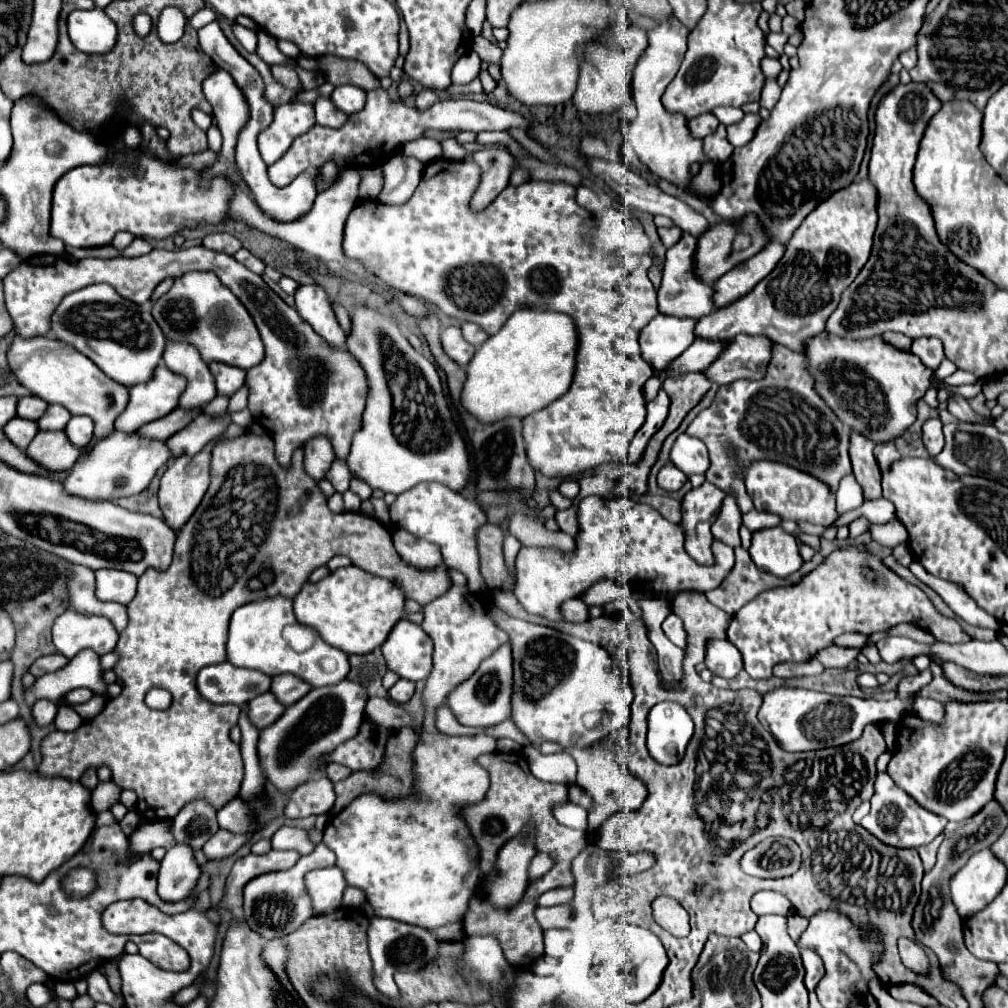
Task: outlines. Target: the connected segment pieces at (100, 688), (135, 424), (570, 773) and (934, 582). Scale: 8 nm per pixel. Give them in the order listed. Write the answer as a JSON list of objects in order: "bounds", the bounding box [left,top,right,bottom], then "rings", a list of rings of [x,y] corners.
[{"bounds":[25,649,109,705],"rings":[[[83,649],[63,669],[39,677],[37,683],[25,691],[25,701],[29,705],[33,705],[37,699],[57,701],[77,687],[87,687],[93,693],[99,693],[109,699],[99,655],[91,649]]]},{"bounds":[115,363,187,433],"rings":[[[163,363],[157,365],[155,375],[147,383],[131,387],[131,399],[123,415],[115,421],[119,431],[133,433],[141,425],[165,417],[179,405],[179,397],[187,387],[187,379],[169,371]]]},{"bounds":[523,746,577,783],"rings":[[[526,746],[523,753],[527,757],[531,773],[537,779],[549,781],[549,783],[569,783],[571,779],[575,779],[577,765],[575,765],[575,759],[567,751],[543,755],[539,747]]]},{"bounds":[909,561,1001,631],"rings":[[[913,561],[913,563],[909,565],[909,569],[911,569],[923,583],[927,583],[937,595],[941,595],[941,599],[955,611],[955,615],[961,617],[963,621],[967,621],[969,625],[989,627],[989,629],[993,629],[993,631],[1001,629],[1001,623],[999,623],[995,617],[991,617],[989,613],[985,613],[985,611],[975,603],[975,599],[973,599],[971,595],[967,595],[967,591],[963,591],[961,585],[931,575],[919,561]]]}]

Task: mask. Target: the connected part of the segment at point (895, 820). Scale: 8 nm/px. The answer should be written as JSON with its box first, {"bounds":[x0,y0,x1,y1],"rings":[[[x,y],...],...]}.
{"bounds":[861,773,945,849],"rings":[[[887,773],[877,775],[875,793],[871,797],[871,811],[867,817],[861,819],[861,827],[875,835],[881,843],[897,849],[917,849],[929,845],[939,833],[943,833],[945,825],[945,817],[919,807],[919,803],[915,803],[915,799],[911,799],[903,789],[899,789]]]}

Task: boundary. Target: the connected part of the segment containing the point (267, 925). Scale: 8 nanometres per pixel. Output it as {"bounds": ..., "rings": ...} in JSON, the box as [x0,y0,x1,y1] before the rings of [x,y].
{"bounds":[243,841,336,941],"rings":[[[321,841],[309,855],[301,857],[291,869],[263,873],[257,879],[251,879],[243,889],[243,899],[245,899],[245,903],[243,903],[245,917],[243,919],[247,921],[247,925],[267,941],[275,939],[275,937],[285,937],[285,935],[297,931],[309,917],[315,915],[311,899],[303,887],[305,873],[309,873],[313,869],[336,865],[336,860],[335,853]]]}

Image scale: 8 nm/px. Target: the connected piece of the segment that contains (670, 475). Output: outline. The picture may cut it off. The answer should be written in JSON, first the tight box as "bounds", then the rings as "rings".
{"bounds":[657,463,687,491],"rings":[[[667,463],[661,473],[657,475],[657,483],[659,487],[663,487],[665,491],[679,491],[683,487],[683,483],[687,481],[687,475],[683,471],[679,471],[673,463]]]}

